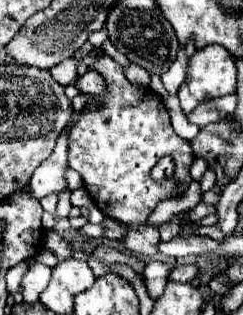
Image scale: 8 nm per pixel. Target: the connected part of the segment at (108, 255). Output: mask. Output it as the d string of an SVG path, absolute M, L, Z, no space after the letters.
M98 245L94 249L94 253L92 253L92 257L88 259L88 265L92 265L94 275L104 275L106 271L110 271L110 265L112 263L126 263L136 273L142 273L144 271L144 263L136 255L130 255L126 251L120 251L120 249L108 247L108 245Z

